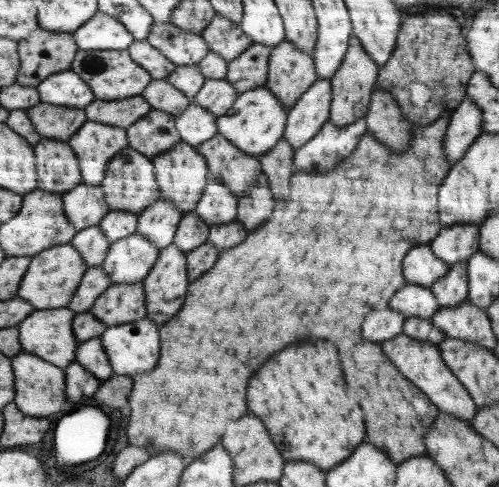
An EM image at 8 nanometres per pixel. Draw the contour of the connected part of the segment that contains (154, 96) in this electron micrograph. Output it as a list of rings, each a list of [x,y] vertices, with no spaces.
[[[153,79],[142,95],[151,103],[152,109],[165,111],[175,117],[181,115],[193,101],[167,79]]]

